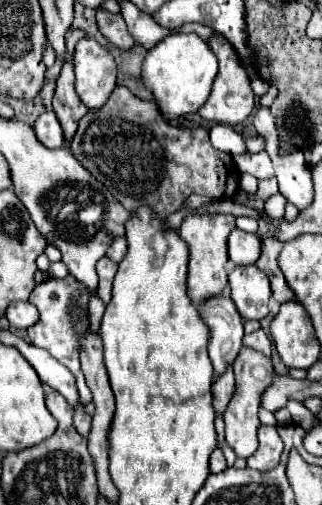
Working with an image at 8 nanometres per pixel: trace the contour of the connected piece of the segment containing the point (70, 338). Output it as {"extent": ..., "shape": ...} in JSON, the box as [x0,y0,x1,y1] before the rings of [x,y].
{"extent":[28,276,92,406],"shape":[[[66,276],[66,278],[48,278],[42,284],[38,284],[34,288],[34,292],[30,294],[30,300],[38,312],[40,312],[40,320],[28,328],[28,338],[30,344],[36,348],[44,348],[48,350],[60,364],[64,364],[76,378],[76,386],[80,392],[80,402],[86,406],[92,400],[92,392],[84,382],[84,374],[80,370],[80,340],[88,330],[88,320],[86,320],[86,308],[88,308],[88,300],[90,300],[90,292],[88,288],[74,280],[74,276]]]}

